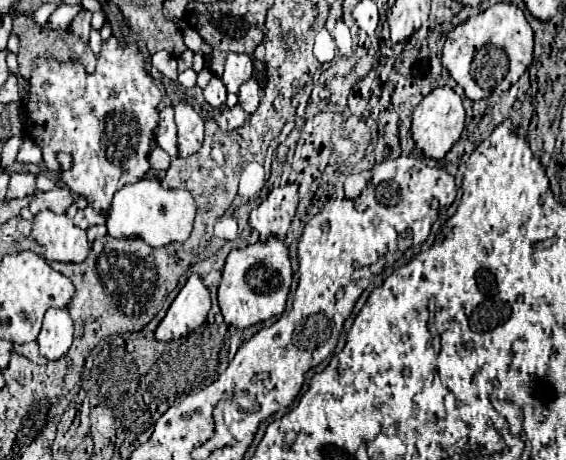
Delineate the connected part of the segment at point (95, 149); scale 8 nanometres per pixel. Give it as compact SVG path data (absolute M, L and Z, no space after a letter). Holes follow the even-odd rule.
M113 33L107 41L103 41L93 73L87 73L83 61L75 57L71 57L69 61L59 61L53 55L37 57L29 77L27 93L29 97L23 105L25 135L41 147L45 167L51 173L57 173L63 185L75 195L83 197L89 207L93 207L101 215L109 215L113 193L119 191L123 185L137 183L149 175L149 155L157 147L155 127L159 123L163 93L149 75L139 45L135 41L125 41L123 37L117 37ZM59 153L69 153L73 157L69 169L61 169L57 161Z

